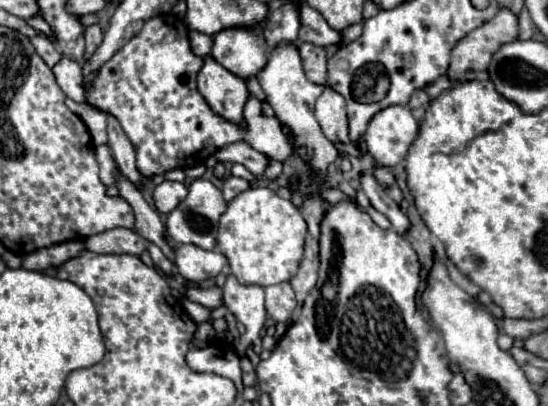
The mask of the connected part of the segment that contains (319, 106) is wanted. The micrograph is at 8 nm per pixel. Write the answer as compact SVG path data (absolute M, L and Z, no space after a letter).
M325 88L315 102L315 116L323 128L323 134L331 142L351 144L349 140L349 122L347 122L347 104L345 98L333 88Z

